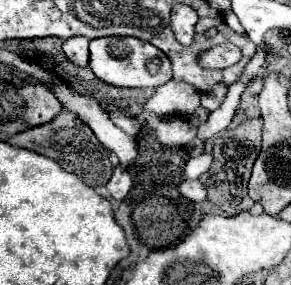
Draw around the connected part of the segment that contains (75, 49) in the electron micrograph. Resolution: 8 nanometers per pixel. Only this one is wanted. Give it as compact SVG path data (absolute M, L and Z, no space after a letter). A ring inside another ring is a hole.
M70 37L62 43L62 51L66 53L66 57L80 67L88 65L88 41L86 37Z

